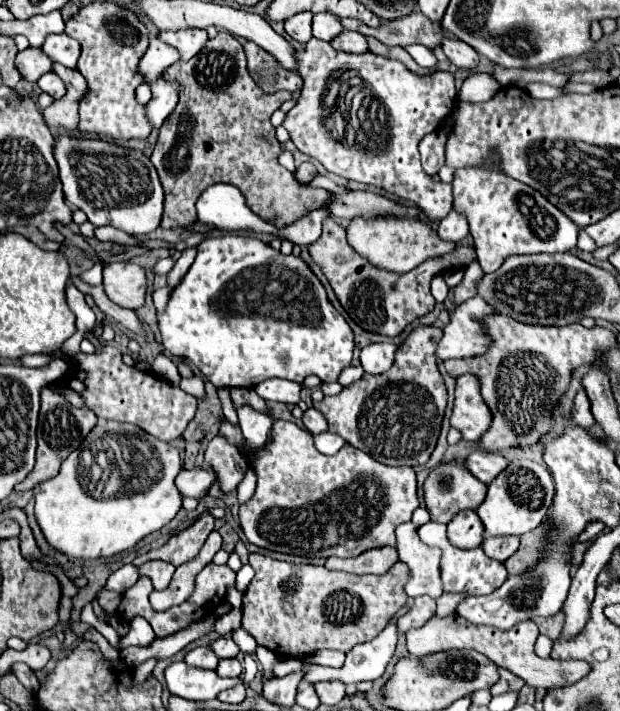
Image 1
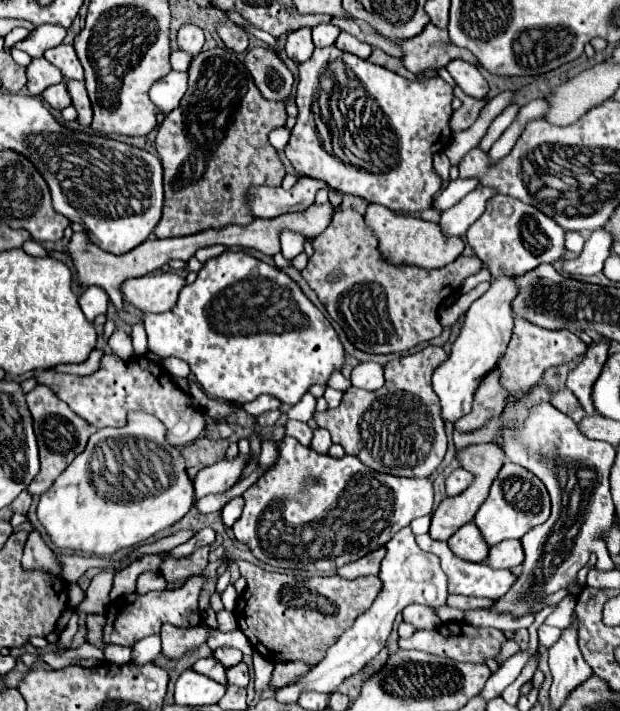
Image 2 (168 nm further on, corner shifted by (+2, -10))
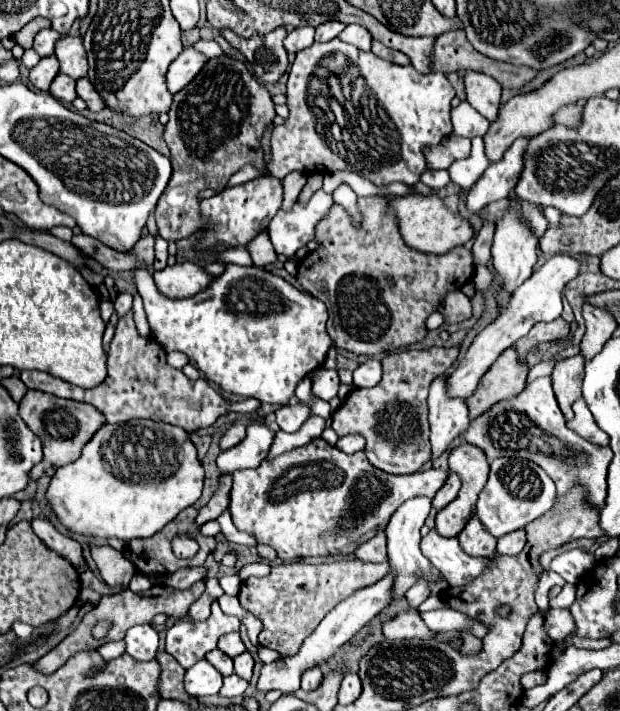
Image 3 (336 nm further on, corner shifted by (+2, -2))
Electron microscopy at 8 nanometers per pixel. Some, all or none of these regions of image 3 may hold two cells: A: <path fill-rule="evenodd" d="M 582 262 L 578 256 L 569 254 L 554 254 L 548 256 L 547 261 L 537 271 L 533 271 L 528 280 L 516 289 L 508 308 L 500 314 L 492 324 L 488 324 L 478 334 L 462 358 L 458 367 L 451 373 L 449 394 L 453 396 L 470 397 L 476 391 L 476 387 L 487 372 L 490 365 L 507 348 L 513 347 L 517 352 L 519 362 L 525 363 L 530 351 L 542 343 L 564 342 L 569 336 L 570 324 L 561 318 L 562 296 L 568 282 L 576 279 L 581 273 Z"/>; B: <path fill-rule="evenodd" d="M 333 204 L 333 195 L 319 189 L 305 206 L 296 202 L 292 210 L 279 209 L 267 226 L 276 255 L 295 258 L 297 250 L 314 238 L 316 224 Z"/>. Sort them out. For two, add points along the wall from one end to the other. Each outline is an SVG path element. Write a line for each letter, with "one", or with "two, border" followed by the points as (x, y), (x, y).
A: two, border (559, 317), (549, 321), (534, 323), (513, 346)
B: one

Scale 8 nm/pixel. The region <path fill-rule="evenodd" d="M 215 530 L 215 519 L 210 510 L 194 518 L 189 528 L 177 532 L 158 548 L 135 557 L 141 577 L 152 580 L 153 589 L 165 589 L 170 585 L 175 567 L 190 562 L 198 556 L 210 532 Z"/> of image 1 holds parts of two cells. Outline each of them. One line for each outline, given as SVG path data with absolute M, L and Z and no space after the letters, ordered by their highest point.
M210 510L194 518L189 528L177 532L158 548L135 557L133 564L140 567L146 561L165 560L175 567L190 562L198 556L210 532L215 530L215 519Z
M165 560L146 561L139 568L140 576L150 578L153 589L159 591L170 585L175 571L175 566Z

